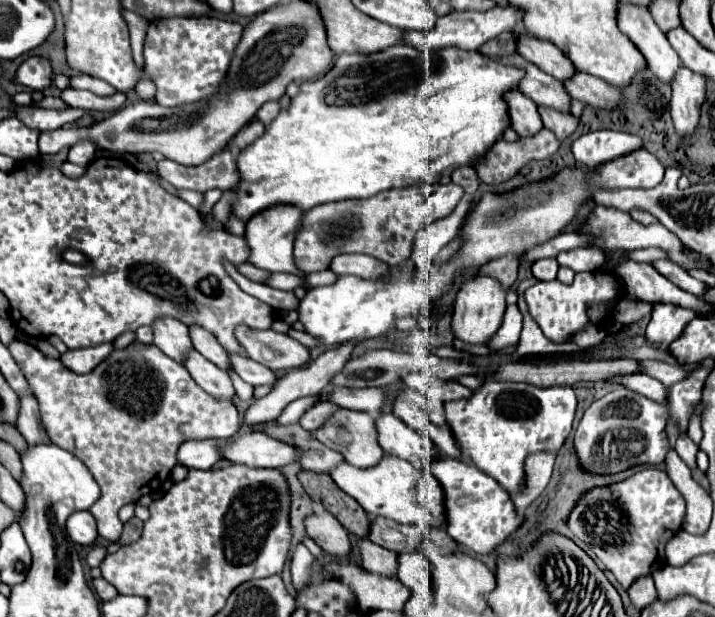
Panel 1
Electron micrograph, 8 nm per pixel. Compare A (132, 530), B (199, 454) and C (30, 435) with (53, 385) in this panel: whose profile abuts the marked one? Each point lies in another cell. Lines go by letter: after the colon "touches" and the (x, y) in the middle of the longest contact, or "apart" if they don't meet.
A: touches (121, 532)
B: touches (197, 440)
C: touches (40, 418)

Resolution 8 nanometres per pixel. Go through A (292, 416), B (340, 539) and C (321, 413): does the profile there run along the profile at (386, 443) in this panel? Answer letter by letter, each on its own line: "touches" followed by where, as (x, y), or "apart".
A: apart
B: apart
C: apart

